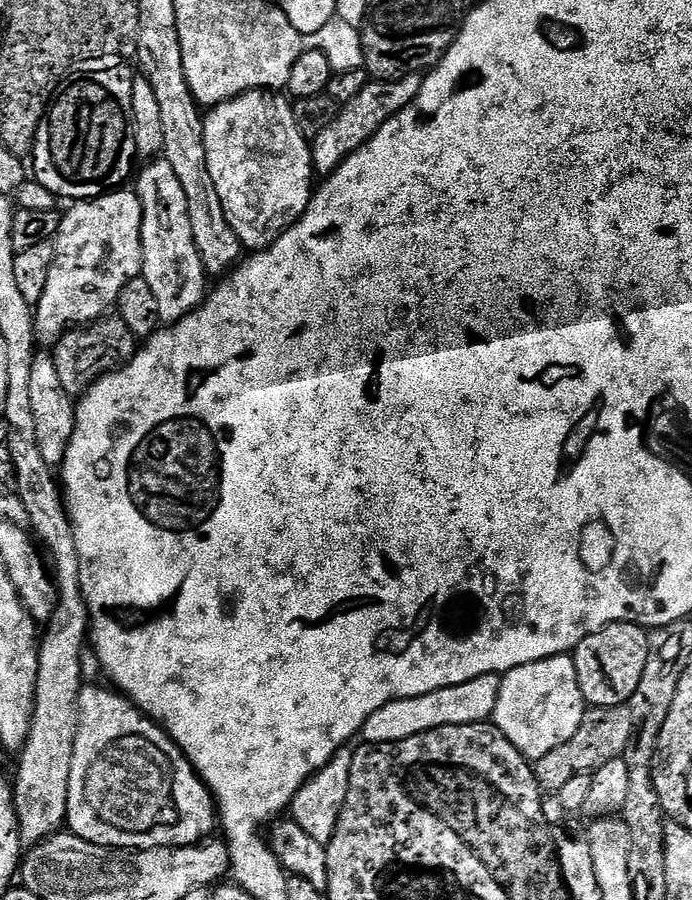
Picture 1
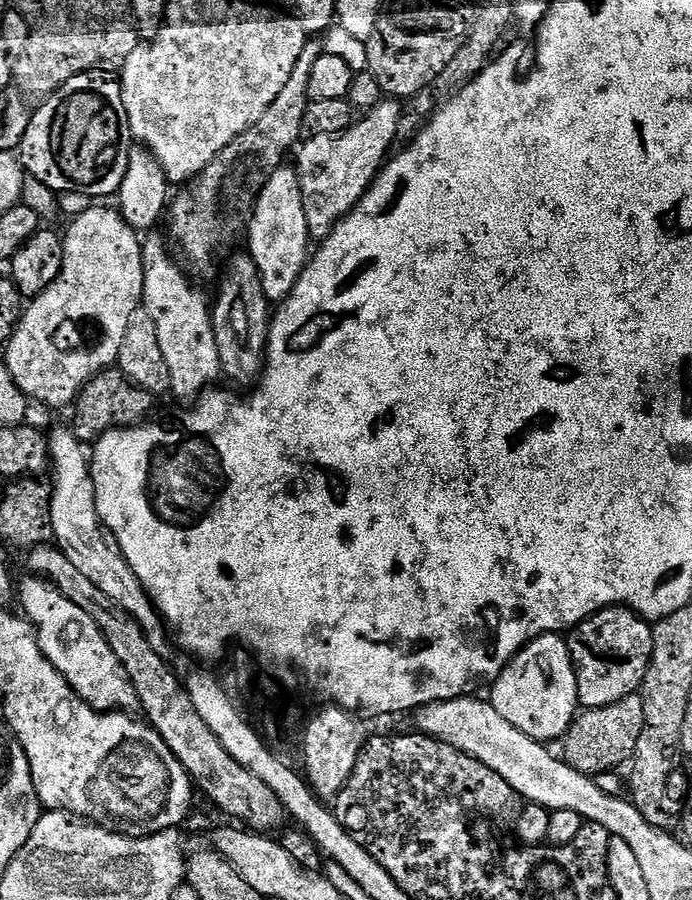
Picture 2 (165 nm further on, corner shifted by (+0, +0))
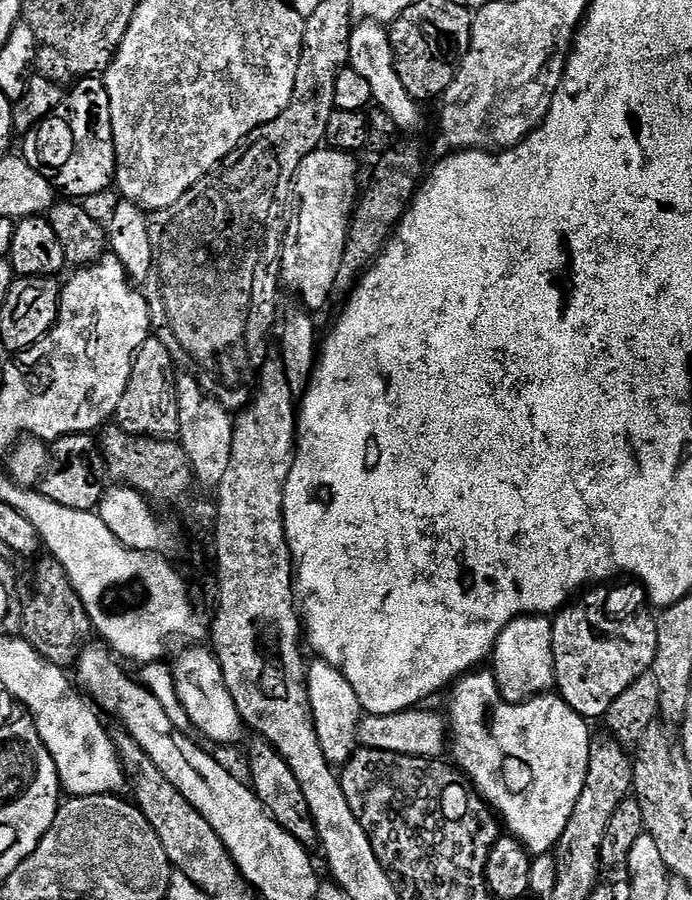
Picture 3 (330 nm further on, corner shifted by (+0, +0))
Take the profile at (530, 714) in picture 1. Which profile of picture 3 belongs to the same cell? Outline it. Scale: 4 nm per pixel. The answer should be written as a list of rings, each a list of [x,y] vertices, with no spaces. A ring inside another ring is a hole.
[[[520,616],[510,621],[496,639],[490,657],[490,671],[496,677],[496,685],[506,702],[521,704],[523,700],[545,695],[556,683],[552,620],[546,616]]]

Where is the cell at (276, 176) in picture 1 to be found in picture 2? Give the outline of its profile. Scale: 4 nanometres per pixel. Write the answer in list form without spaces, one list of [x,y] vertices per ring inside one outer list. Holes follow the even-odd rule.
[[[281,166],[272,173],[252,210],[246,233],[247,255],[258,266],[262,290],[269,302],[282,302],[294,290],[304,265],[310,259],[310,237],[306,226],[306,212],[302,210],[302,196],[292,166]]]

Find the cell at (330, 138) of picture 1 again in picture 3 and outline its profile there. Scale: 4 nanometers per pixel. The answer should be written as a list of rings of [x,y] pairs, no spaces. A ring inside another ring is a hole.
[[[324,146],[302,158],[302,166],[295,176],[294,192],[300,195],[300,221],[296,220],[294,231],[285,237],[279,259],[279,279],[281,285],[299,294],[307,311],[315,312],[330,302],[332,286],[342,263],[342,256],[347,246],[348,231],[357,208],[358,189],[356,190],[355,155],[347,151],[333,151]]]

